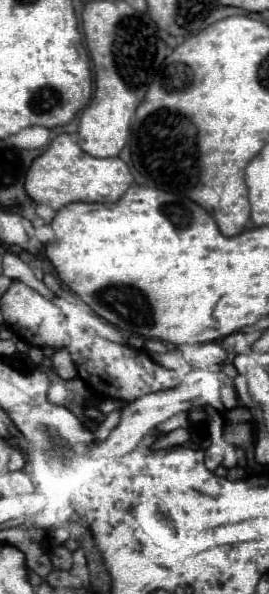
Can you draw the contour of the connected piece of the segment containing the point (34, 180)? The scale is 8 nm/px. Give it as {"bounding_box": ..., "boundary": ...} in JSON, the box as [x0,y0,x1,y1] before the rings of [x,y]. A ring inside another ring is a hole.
{"bounding_box":[25,132,133,210],"boundary":[[[77,132],[55,136],[49,148],[33,160],[25,176],[25,192],[29,198],[37,204],[47,204],[53,210],[71,202],[117,202],[131,184],[133,176],[121,158],[87,156],[77,144]]]}

